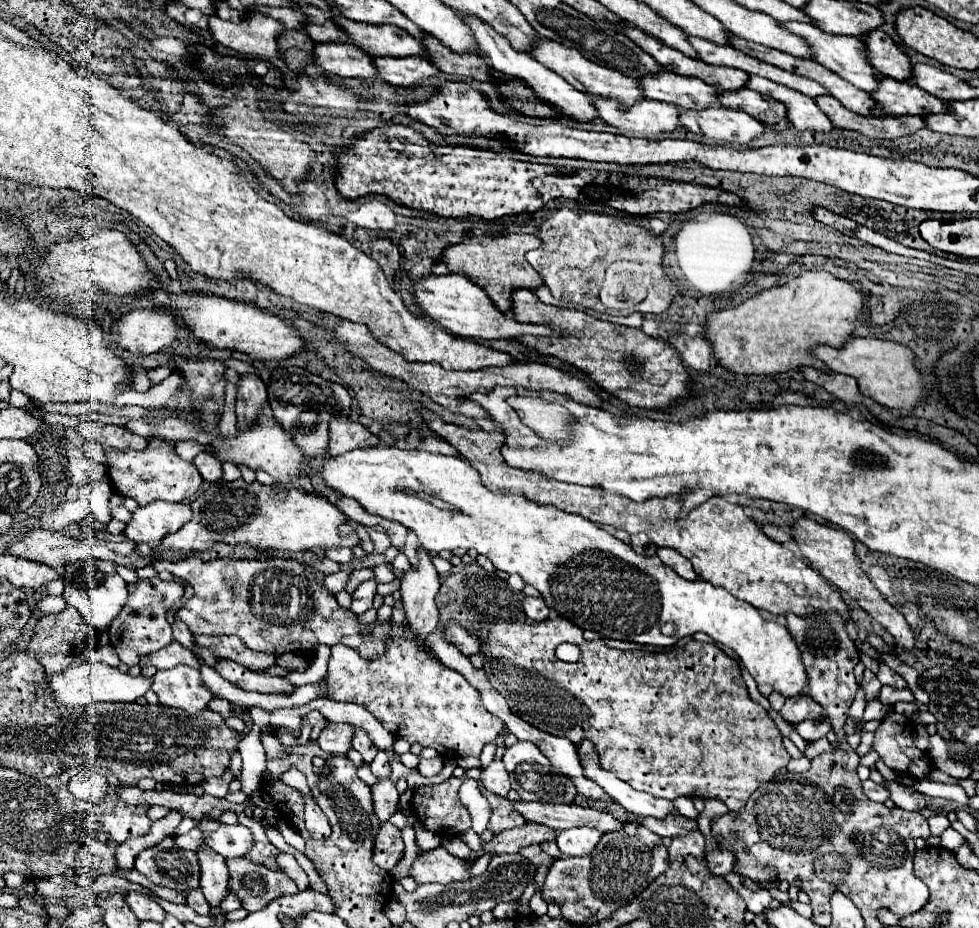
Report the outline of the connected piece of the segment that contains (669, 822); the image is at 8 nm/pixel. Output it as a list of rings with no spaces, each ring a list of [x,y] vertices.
[[[628,814],[628,822],[636,822],[638,826],[644,826],[658,836],[670,836],[670,838],[698,828],[696,820],[688,820],[684,816],[672,816],[672,814],[668,814],[668,818],[646,818],[646,816]]]

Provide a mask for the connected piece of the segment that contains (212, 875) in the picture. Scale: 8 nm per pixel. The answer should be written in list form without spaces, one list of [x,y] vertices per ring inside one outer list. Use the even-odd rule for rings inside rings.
[[[202,846],[198,850],[198,860],[200,860],[200,888],[210,908],[216,908],[228,894],[230,874],[226,860],[208,846]]]

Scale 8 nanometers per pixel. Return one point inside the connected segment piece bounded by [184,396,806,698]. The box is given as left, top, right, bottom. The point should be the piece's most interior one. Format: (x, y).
(596, 581)

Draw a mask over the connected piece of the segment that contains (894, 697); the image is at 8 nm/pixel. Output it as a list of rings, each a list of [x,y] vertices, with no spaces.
[[[882,686],[880,690],[880,696],[878,700],[882,704],[896,704],[896,702],[914,702],[914,694],[908,690],[908,688],[902,688],[902,690],[896,690],[892,686]]]

